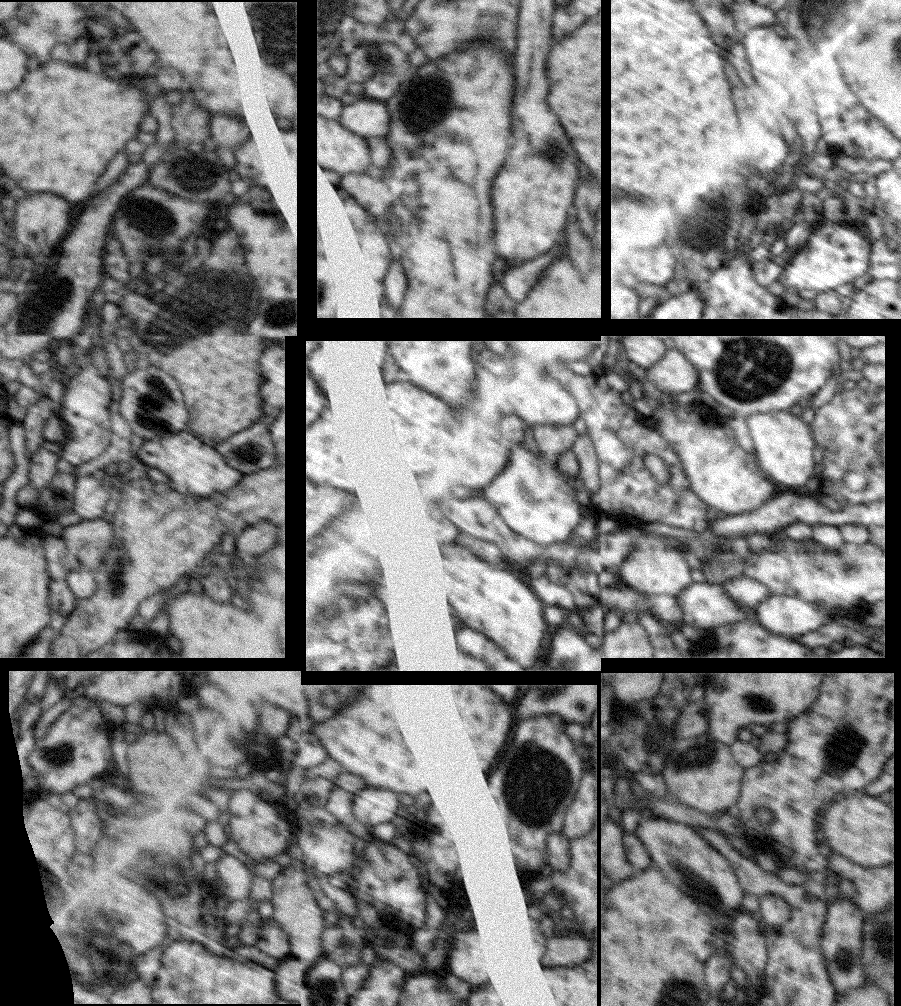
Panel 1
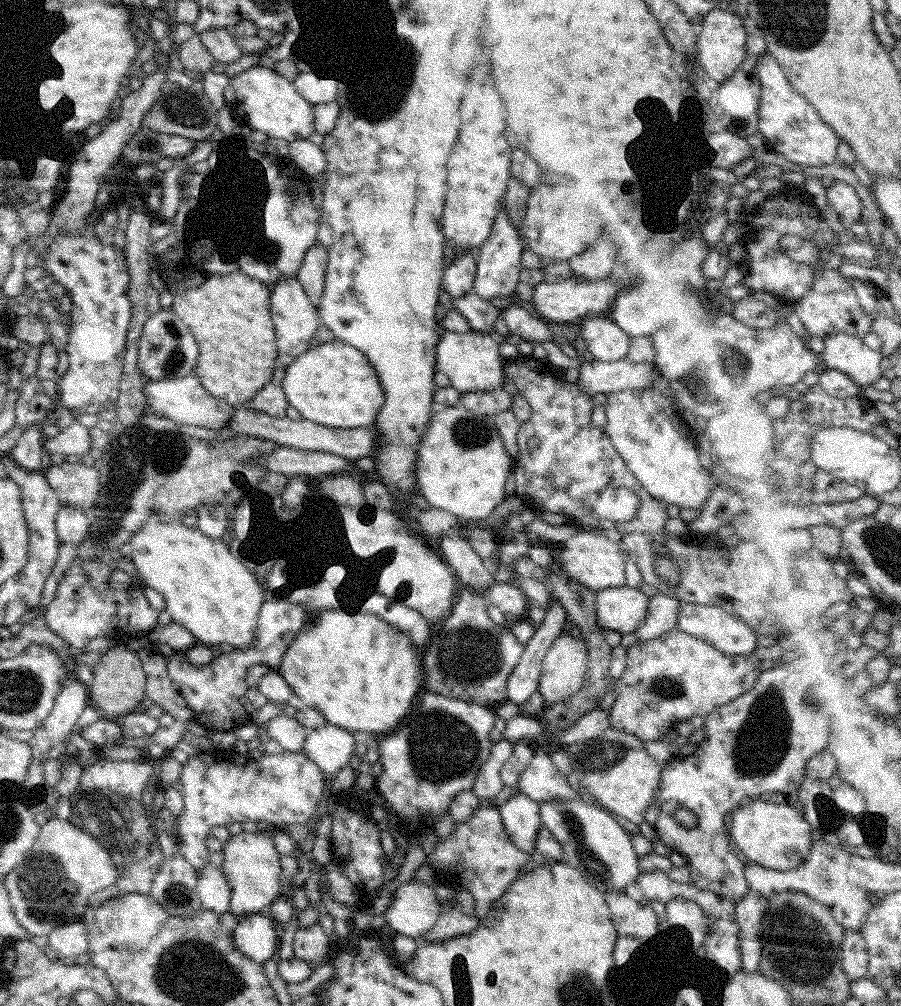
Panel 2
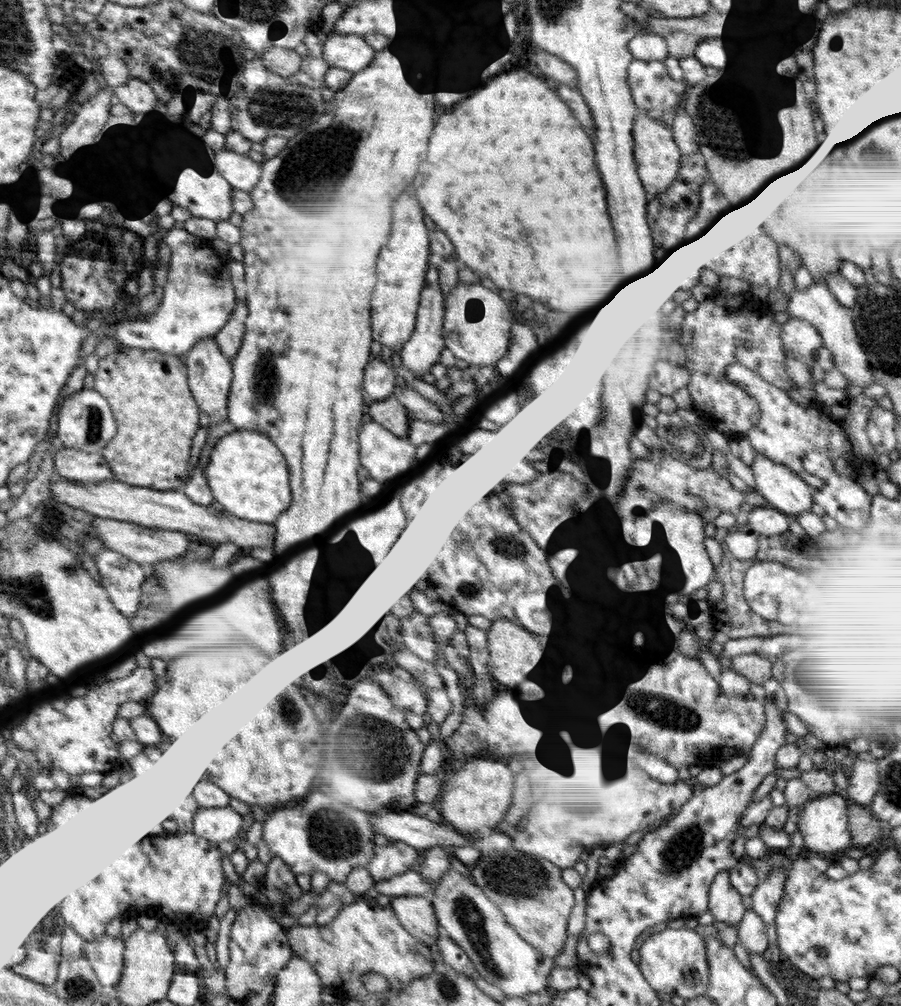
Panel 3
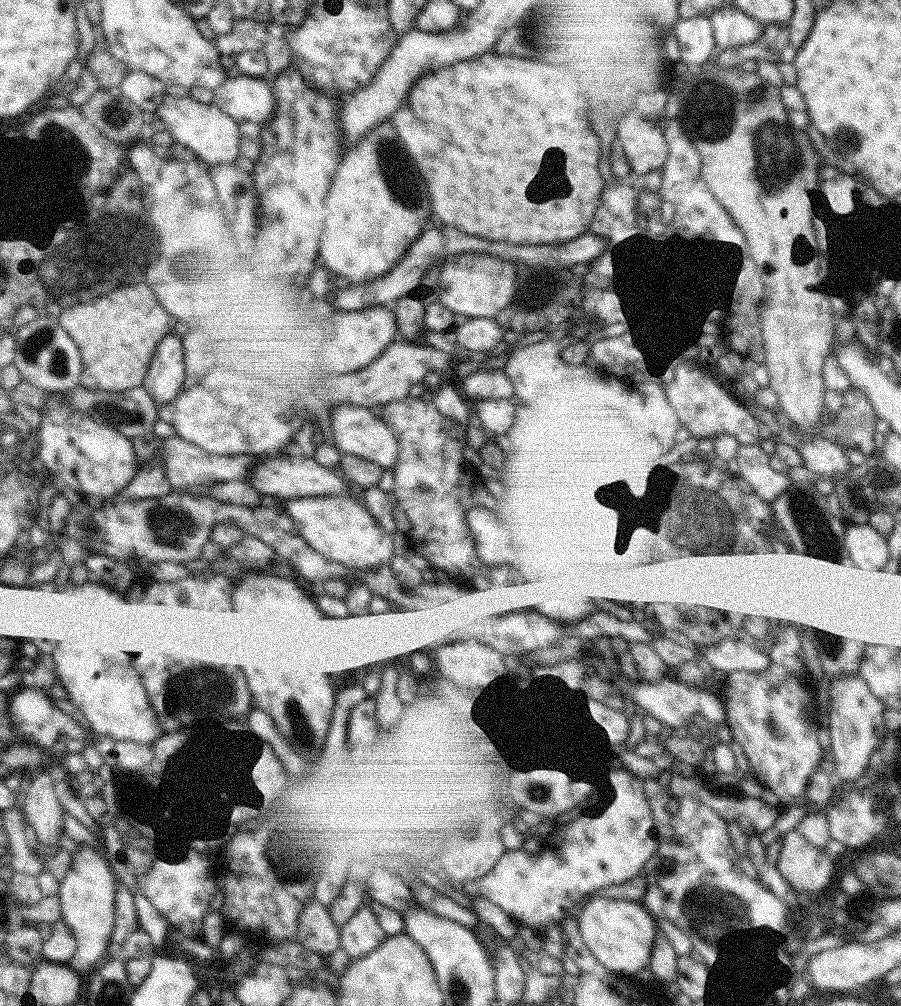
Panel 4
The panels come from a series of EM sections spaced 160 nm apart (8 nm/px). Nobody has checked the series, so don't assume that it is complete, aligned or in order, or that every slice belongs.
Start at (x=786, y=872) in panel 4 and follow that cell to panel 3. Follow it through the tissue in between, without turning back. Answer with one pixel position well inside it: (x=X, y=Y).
(x=824, y=825)

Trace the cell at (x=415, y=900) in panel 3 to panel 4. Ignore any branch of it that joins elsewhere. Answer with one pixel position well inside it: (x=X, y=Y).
(x=361, y=937)

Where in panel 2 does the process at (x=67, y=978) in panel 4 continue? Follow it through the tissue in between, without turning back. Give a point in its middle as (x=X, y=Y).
(x=257, y=937)

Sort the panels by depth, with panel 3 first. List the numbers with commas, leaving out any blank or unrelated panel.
3, 2, 1, 4

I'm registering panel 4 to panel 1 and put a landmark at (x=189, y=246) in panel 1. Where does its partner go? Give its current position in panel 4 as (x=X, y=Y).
(x=92, y=185)

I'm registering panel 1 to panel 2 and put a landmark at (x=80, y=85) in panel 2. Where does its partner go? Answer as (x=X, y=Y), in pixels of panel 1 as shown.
(x=65, y=161)

